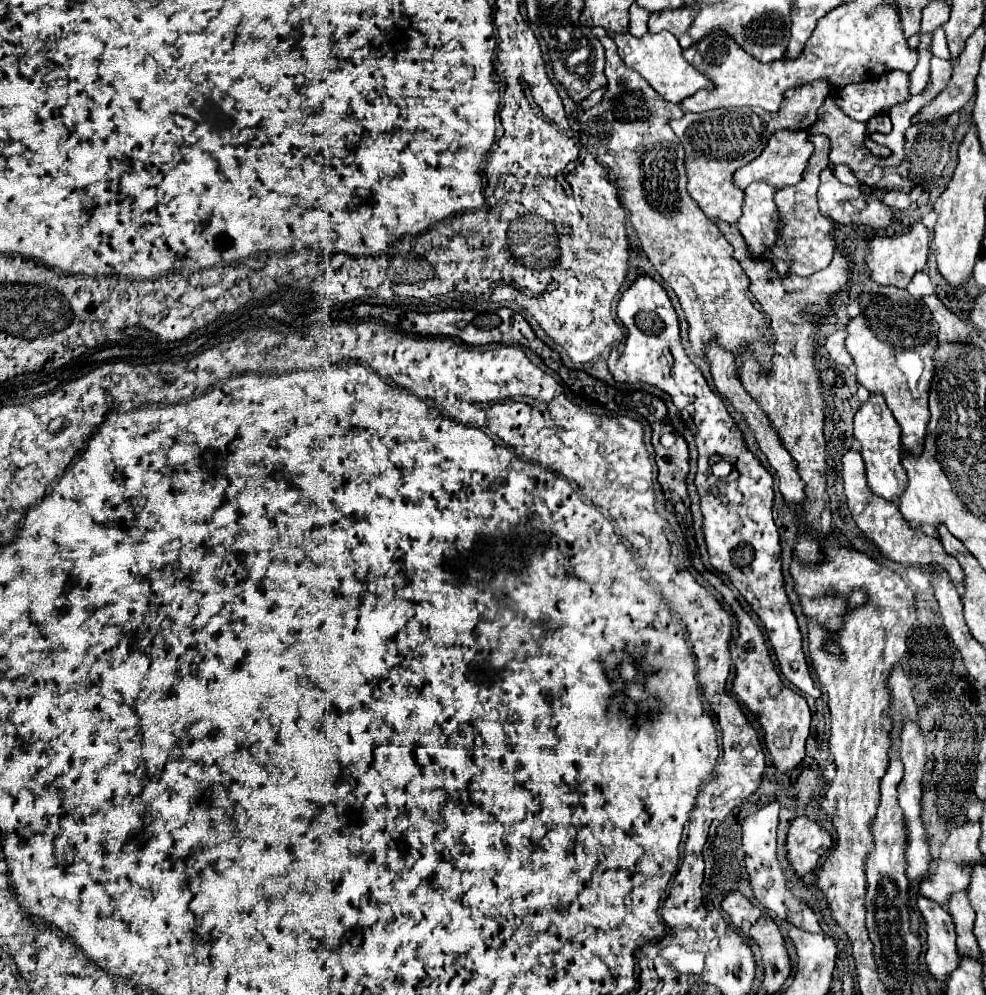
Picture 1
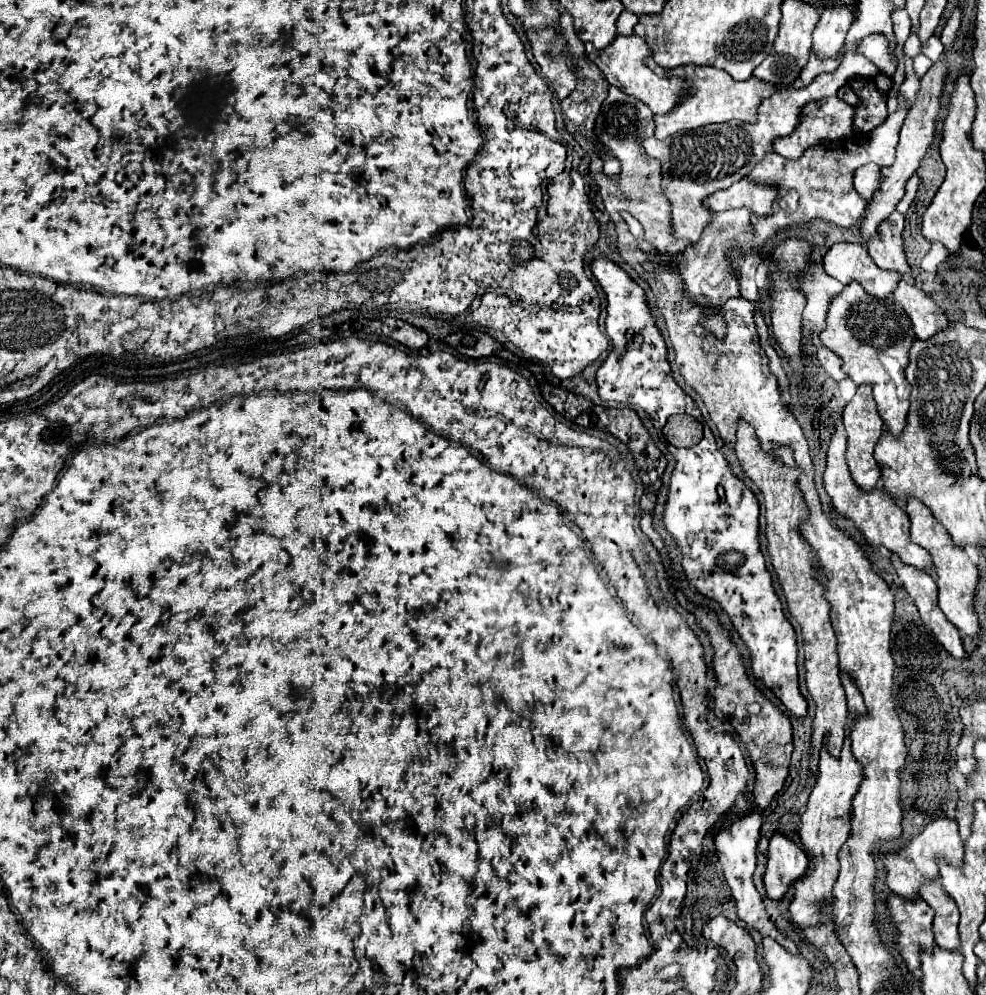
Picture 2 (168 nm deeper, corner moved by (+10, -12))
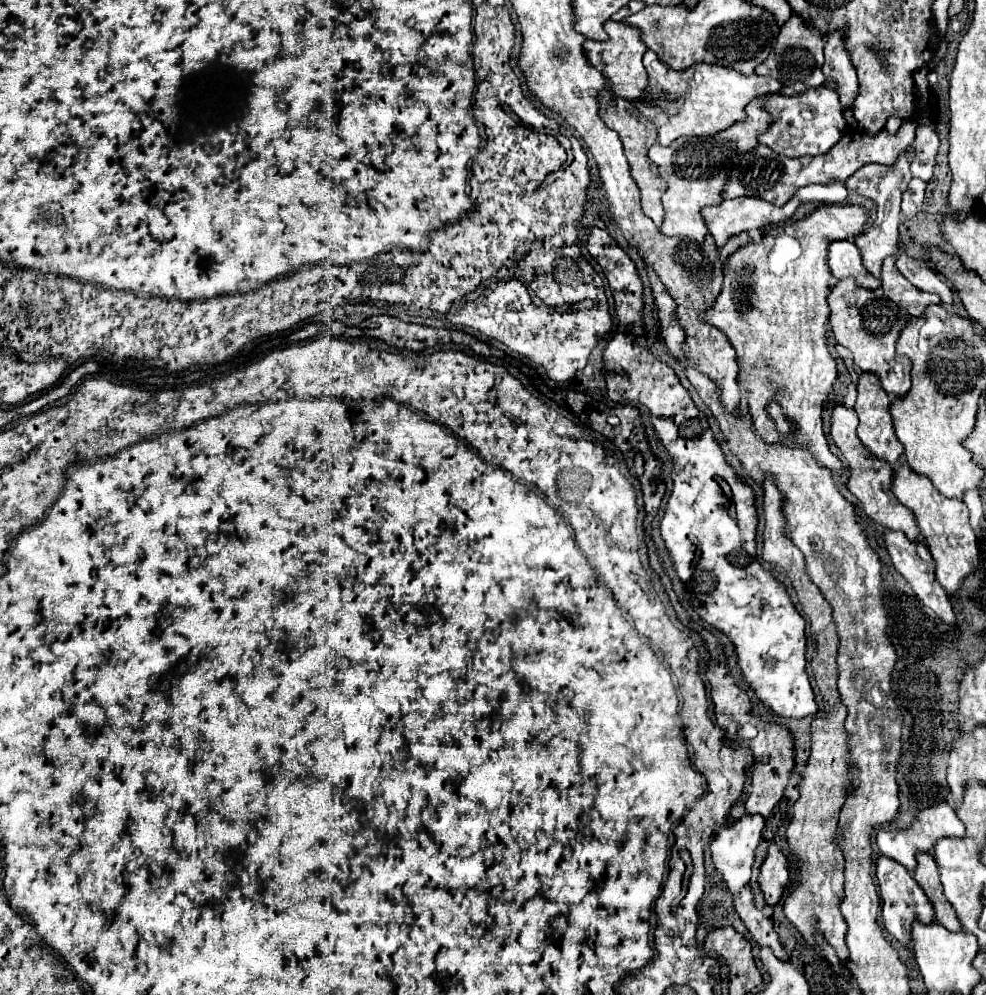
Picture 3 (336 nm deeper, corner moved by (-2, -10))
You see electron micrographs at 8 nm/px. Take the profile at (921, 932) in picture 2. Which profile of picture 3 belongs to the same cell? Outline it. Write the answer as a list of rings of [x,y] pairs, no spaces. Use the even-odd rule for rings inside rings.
[[[878,855],[876,861],[876,877],[878,877],[878,887],[880,887],[880,895],[882,895],[882,917],[884,917],[884,927],[888,929],[888,933],[900,941],[902,945],[910,945],[910,929],[912,929],[912,921],[922,921],[922,923],[932,923],[934,921],[934,909],[932,903],[926,899],[924,891],[918,887],[918,883],[914,881],[914,877],[910,875],[910,871],[906,867],[902,867],[900,863],[896,863],[890,857]]]

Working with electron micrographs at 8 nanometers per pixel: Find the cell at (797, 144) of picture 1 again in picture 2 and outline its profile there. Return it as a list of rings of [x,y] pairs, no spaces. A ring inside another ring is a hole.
[[[744,177],[742,181],[730,185],[724,191],[716,191],[706,199],[706,207],[712,211],[726,211],[734,207],[750,207],[756,215],[770,215],[772,203],[777,197],[775,188],[754,183]]]

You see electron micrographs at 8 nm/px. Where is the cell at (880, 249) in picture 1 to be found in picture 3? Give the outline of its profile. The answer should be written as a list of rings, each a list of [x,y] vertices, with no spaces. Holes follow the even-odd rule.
[[[848,239],[830,243],[828,269],[830,269],[832,277],[836,277],[836,279],[854,277],[858,287],[864,287],[864,289],[870,289],[870,291],[880,287],[878,279],[874,279],[868,271],[864,271],[862,257],[858,255],[858,247],[854,247],[854,243],[848,241]]]

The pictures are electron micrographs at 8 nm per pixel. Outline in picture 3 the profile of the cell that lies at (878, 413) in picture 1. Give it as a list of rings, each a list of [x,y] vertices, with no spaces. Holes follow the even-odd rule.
[[[862,373],[860,381],[858,381],[858,399],[854,405],[854,411],[858,413],[860,425],[858,425],[858,437],[860,441],[880,459],[888,459],[888,463],[898,463],[904,447],[898,441],[898,437],[894,435],[894,423],[892,423],[892,415],[890,415],[890,399],[888,393],[882,389],[880,379],[874,373]]]

